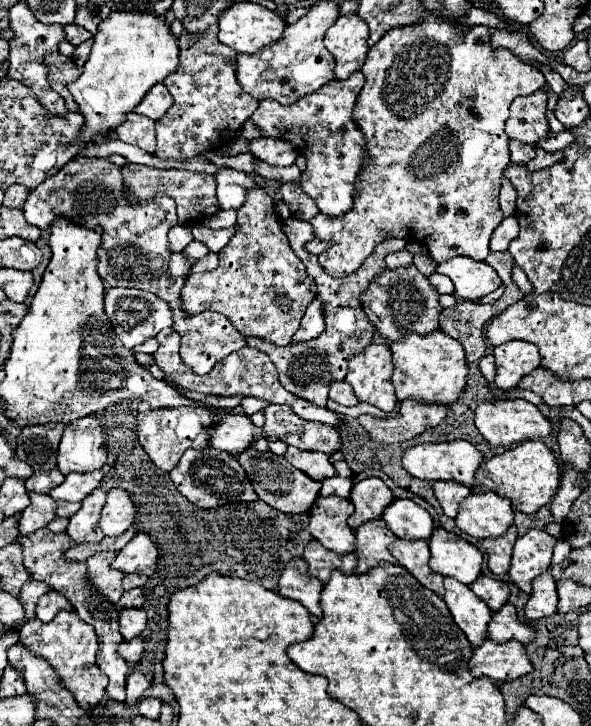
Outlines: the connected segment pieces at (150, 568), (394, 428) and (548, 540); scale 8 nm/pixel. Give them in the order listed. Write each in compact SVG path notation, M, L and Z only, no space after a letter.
M137 532L131 538L131 542L123 546L123 550L111 564L111 568L121 570L125 574L133 572L145 576L151 576L155 572L155 566L157 566L157 548L151 542L151 538L141 532Z
M415 400L401 402L401 412L391 418L375 418L375 416L359 416L359 424L369 432L371 440L379 444L395 444L415 438L417 434L435 428L445 418L447 408L415 404Z
M529 530L525 536L517 538L509 576L511 582L519 586L525 594L531 594L533 578L549 568L555 542L557 538L547 534L545 530Z

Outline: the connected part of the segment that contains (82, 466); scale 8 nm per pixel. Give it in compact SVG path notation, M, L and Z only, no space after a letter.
M93 414L65 426L57 454L57 468L63 476L71 472L99 470L105 460L107 448L103 430Z

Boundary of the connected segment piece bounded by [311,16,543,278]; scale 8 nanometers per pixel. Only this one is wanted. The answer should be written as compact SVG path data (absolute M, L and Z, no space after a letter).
M427 16L425 20L421 18L417 24L391 28L369 50L361 72L365 74L365 86L363 86L363 90L357 98L355 120L365 134L367 152L369 152L371 160L361 170L359 182L355 186L355 200L353 200L351 212L347 212L339 218L327 218L323 214L317 214L317 216L311 218L311 226L313 226L315 236L319 240L329 242L329 248L323 254L319 254L319 264L327 270L327 274L331 274L335 278L351 274L375 250L375 246L379 242L387 240L387 238L401 238L401 240L407 240L407 242L425 244L435 262L449 260L451 256L469 256L473 260L485 260L487 254L489 254L491 234L499 226L499 222L503 220L503 212L499 208L499 188L501 188L501 182L503 182L503 178L501 178L503 170L511 164L511 160L509 160L509 138L505 134L505 120L509 116L509 104L517 96L527 96L527 94L543 88L543 74L539 70L535 70L533 66L523 64L519 58L511 56L511 52L507 52L507 50L499 48L499 52L493 52L491 44L489 44L489 32L487 32L485 26L469 26L467 30L459 30L459 28L455 28L453 22L447 22L441 16Z

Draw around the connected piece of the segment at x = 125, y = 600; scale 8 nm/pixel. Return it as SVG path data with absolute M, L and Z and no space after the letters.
M133 588L121 596L121 600L115 604L115 608L121 612L125 608L141 608L143 606L143 590Z

